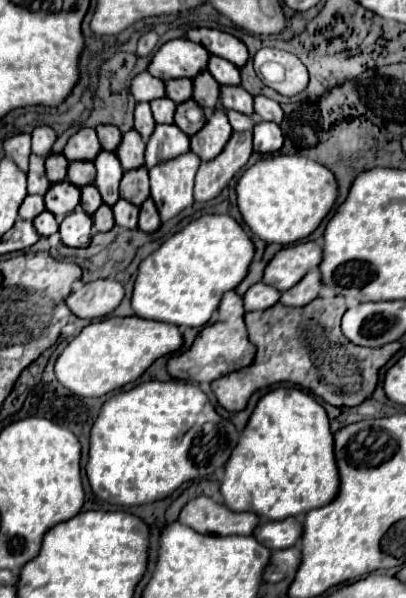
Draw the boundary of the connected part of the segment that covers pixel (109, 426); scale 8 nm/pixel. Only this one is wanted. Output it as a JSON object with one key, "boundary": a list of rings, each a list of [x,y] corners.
{"boundary":[[[146,381],[130,391],[120,391],[110,397],[90,431],[90,451],[86,475],[92,491],[114,505],[142,505],[170,495],[176,487],[190,479],[222,477],[222,469],[230,451],[238,441],[238,431],[230,421],[224,421],[200,391],[200,387],[182,381]]]}

